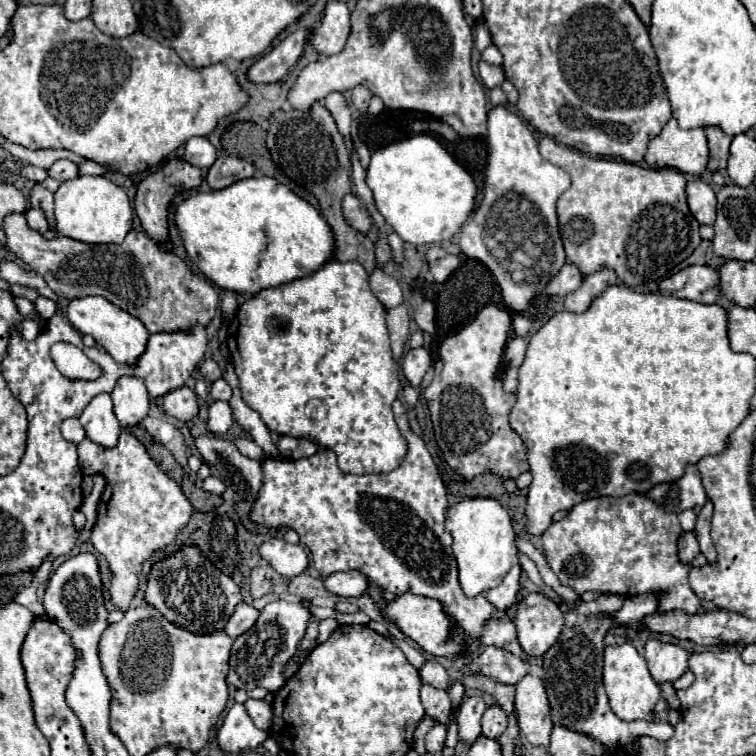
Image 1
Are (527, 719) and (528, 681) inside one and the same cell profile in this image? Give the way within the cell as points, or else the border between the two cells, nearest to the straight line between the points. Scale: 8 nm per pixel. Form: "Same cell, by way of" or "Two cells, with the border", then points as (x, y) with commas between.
Same cell, by way of (521, 707)

